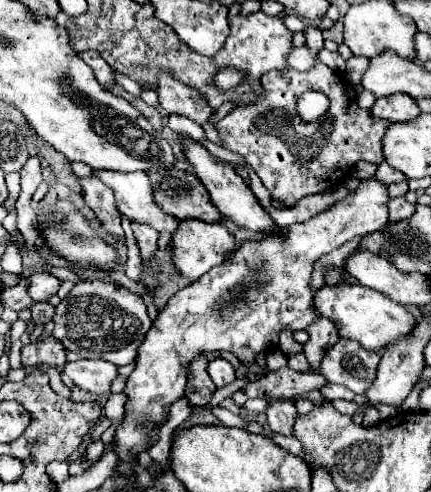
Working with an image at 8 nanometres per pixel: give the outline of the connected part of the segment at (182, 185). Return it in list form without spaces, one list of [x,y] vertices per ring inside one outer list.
[[[170,168],[162,172],[152,172],[150,182],[154,186],[154,198],[164,212],[178,220],[196,218],[202,222],[222,222],[224,216],[210,202],[210,196],[200,184],[200,180],[184,170]]]

